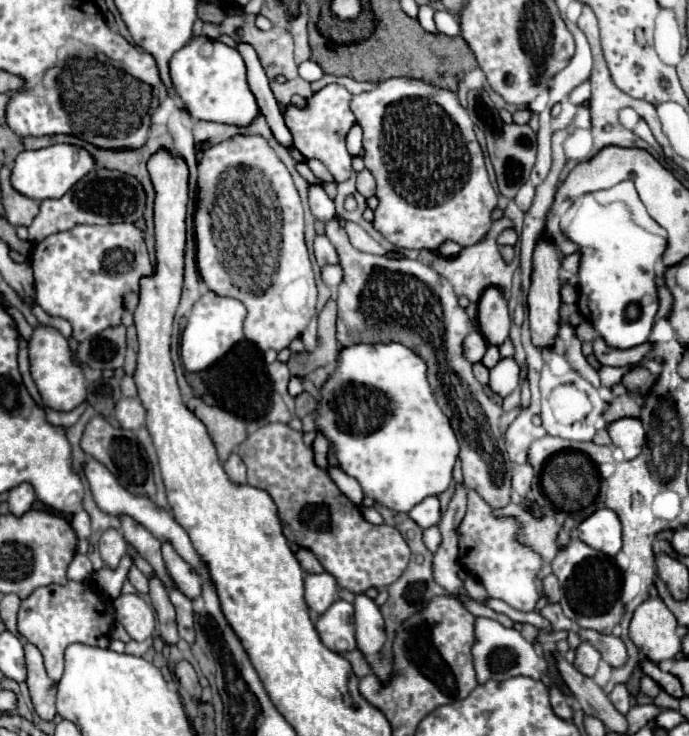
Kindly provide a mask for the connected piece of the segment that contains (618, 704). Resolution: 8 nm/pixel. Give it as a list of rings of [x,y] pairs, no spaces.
[[[616,684],[614,686],[614,690],[610,692],[610,702],[622,714],[626,714],[630,710],[630,694],[628,694],[628,690],[626,690],[624,684]]]

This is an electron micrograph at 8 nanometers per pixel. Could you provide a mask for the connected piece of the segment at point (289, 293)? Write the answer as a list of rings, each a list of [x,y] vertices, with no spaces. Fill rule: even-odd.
[[[234,136],[200,156],[198,164],[198,210],[196,210],[198,270],[220,296],[232,296],[244,302],[248,316],[244,334],[262,352],[284,350],[302,334],[316,314],[316,282],[308,250],[304,244],[304,212],[300,196],[292,184],[286,166],[262,136]]]

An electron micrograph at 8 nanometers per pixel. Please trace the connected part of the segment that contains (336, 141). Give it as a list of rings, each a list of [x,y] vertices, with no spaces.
[[[330,84],[316,92],[312,98],[306,100],[306,108],[296,108],[288,106],[286,110],[286,126],[292,134],[294,146],[302,152],[304,158],[318,158],[330,174],[336,178],[336,182],[344,182],[350,176],[352,164],[350,164],[350,154],[346,150],[346,134],[354,126],[356,118],[350,110],[350,92],[338,84]]]

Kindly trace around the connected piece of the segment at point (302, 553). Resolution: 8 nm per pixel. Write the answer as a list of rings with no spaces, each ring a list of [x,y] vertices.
[[[300,548],[298,554],[296,554],[296,558],[298,558],[298,564],[302,566],[302,570],[306,570],[306,572],[310,572],[310,574],[322,574],[322,572],[324,572],[322,564],[316,560],[316,556],[314,556],[312,552]]]

